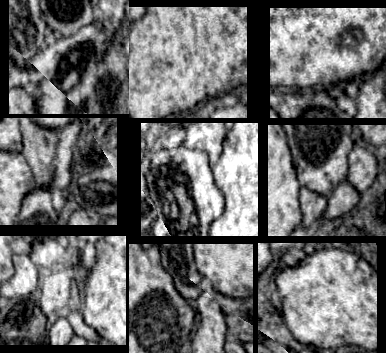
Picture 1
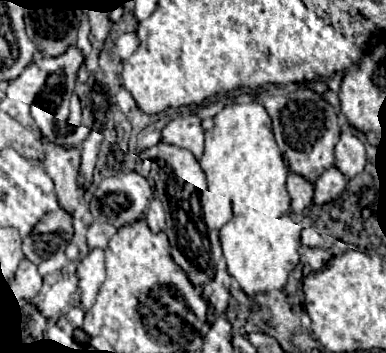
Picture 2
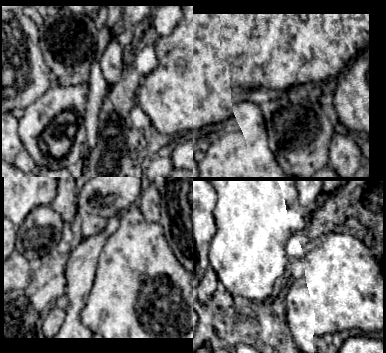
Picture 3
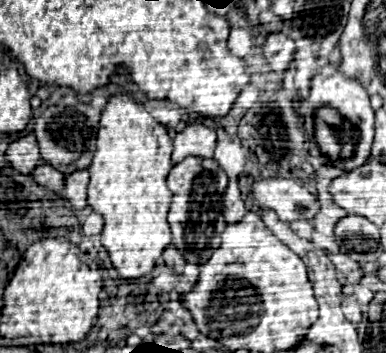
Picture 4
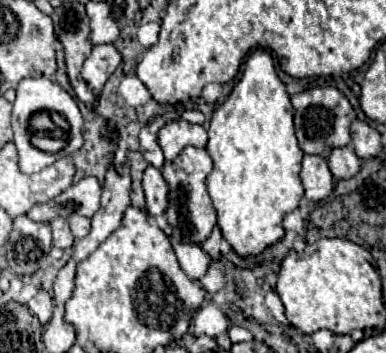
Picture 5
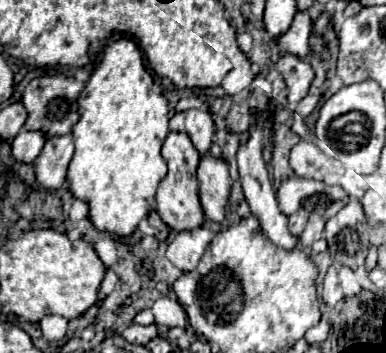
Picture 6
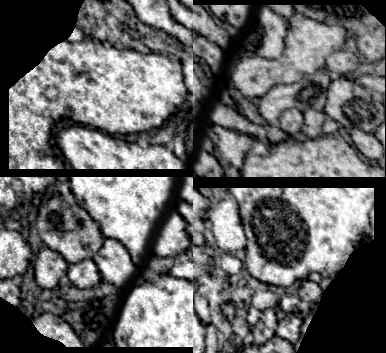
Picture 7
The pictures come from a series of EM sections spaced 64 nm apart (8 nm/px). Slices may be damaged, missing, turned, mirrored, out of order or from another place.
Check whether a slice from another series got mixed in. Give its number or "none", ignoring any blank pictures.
none

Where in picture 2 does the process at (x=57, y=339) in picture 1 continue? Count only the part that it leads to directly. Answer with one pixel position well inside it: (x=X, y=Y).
(x=61, y=337)

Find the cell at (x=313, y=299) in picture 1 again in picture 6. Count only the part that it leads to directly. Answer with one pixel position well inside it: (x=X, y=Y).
(x=46, y=274)

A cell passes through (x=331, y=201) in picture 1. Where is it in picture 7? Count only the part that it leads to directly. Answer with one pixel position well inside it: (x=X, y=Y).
(x=85, y=275)

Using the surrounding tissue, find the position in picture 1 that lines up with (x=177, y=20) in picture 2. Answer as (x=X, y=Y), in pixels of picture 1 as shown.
(x=167, y=23)

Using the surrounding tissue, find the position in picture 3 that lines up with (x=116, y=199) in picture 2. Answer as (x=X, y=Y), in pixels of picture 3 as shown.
(x=110, y=192)

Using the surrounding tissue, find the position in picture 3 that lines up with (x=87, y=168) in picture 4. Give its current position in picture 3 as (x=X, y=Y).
(x=281, y=165)

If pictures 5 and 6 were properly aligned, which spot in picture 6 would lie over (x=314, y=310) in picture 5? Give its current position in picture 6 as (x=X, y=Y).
(x=64, y=299)

